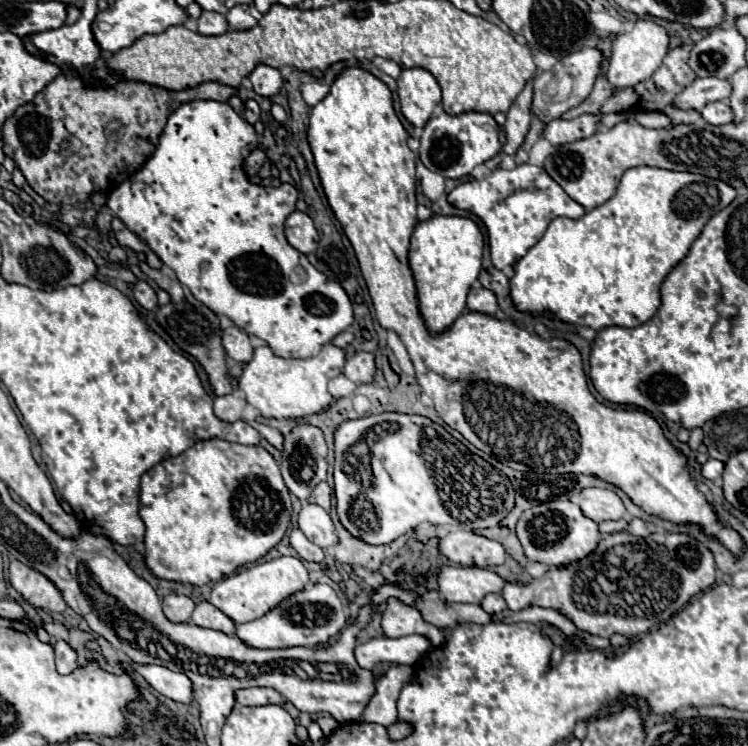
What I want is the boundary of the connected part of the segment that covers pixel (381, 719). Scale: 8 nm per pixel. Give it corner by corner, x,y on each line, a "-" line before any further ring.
392,665
388,671
376,681
376,695
372,697
370,705
364,709
360,723
378,723
388,727
398,719
396,703
400,691
406,683
414,679
414,667
410,665

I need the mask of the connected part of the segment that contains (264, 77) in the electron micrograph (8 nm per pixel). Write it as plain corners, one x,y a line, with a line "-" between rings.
258,65
252,73
250,73
250,83
252,83
252,89
256,95
262,95
262,97
272,97
276,95
282,85
284,85
284,79
280,75
278,69
270,67
270,65

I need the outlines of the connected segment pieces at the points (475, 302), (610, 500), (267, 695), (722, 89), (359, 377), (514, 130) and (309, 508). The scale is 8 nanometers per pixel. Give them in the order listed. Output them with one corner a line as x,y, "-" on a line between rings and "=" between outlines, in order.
472,289
468,293
468,303
466,303
468,311
472,313
484,313
484,315
494,315
498,311
498,303
492,291
488,289
=
582,489
580,509
586,513
586,517
590,517
596,523
606,519
622,519
626,515
622,499
612,489
=
254,687
254,689
240,689
236,693
236,701
240,705
284,705
286,699
276,691
276,689
268,689
268,687
=
706,77
696,79
690,87
686,87
676,99
674,105
680,109
696,109
702,111
704,105
714,101
726,101
732,93
732,83
718,79
718,77
=
356,351
346,359
344,375
354,383
370,383
374,375
374,357
370,353
=
528,83
522,89
522,93
516,97
516,101
512,103
512,107
506,113
506,125
504,125
506,145
502,147
502,151
506,155
514,155
528,135
530,121
532,121
530,101
532,101
532,83
=
316,503
302,505
298,513
298,527
314,545
322,549
328,549
338,541
328,511

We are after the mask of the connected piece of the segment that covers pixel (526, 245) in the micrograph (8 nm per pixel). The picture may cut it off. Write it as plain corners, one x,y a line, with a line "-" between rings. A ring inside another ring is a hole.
528,163
518,165
514,169
498,167
482,179
464,181
450,191
448,203
456,209
470,211
482,219
490,239
492,263
498,269
514,265
530,247
534,247
552,219
578,219
586,211
580,203
570,199
566,191
542,167

